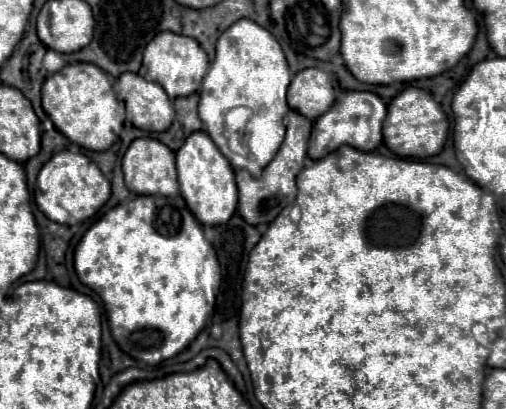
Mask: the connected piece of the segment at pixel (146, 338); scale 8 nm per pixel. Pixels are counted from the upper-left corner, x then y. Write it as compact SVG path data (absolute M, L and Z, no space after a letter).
M138 195L104 213L82 237L74 253L78 279L92 287L104 301L110 331L120 349L148 365L158 365L184 351L206 325L220 287L220 264L214 247L206 241L202 223L190 213L180 195Z

